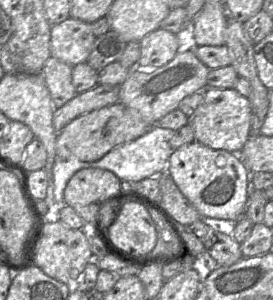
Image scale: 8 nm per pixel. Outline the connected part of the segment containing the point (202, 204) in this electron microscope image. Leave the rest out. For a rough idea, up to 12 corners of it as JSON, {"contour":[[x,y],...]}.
{"contour":[[194,141],[167,173],[201,218],[243,216],[251,172],[237,153]]}

